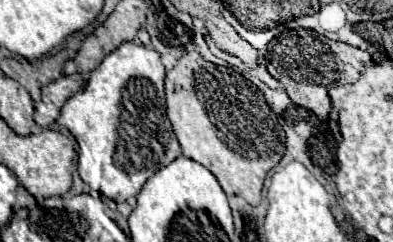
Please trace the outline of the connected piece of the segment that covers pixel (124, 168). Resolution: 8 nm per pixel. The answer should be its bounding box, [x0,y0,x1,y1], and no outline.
[60,41,180,203]

